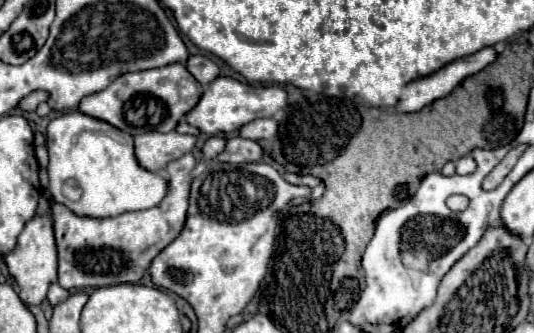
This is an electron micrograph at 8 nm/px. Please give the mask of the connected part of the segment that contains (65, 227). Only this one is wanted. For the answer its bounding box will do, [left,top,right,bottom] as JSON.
[51,153,197,289]

